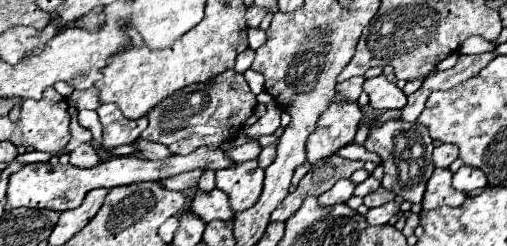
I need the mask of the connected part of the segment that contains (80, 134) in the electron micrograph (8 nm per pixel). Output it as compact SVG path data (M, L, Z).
M69 104L68 106L68 112L70 115L70 133L71 133L71 139L67 143L67 145L64 147L65 153L70 153L72 150L74 150L76 147L78 147L80 144L84 142L90 143L92 140L91 133L81 127L78 123L78 110L76 107L72 104Z

